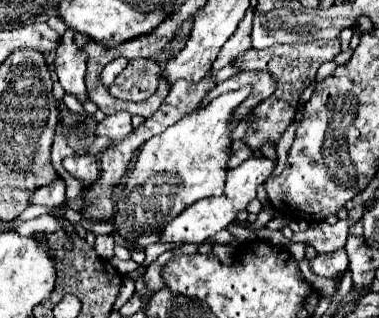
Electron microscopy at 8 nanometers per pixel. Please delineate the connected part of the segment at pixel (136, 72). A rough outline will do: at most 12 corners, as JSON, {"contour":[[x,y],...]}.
{"contour":[[133,59],[109,93],[143,101],[157,91],[155,59]]}

